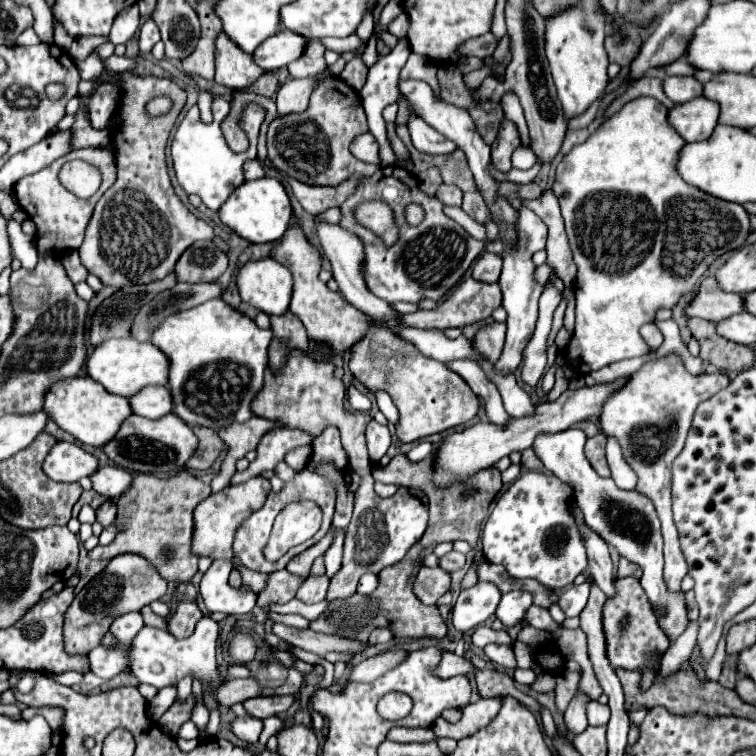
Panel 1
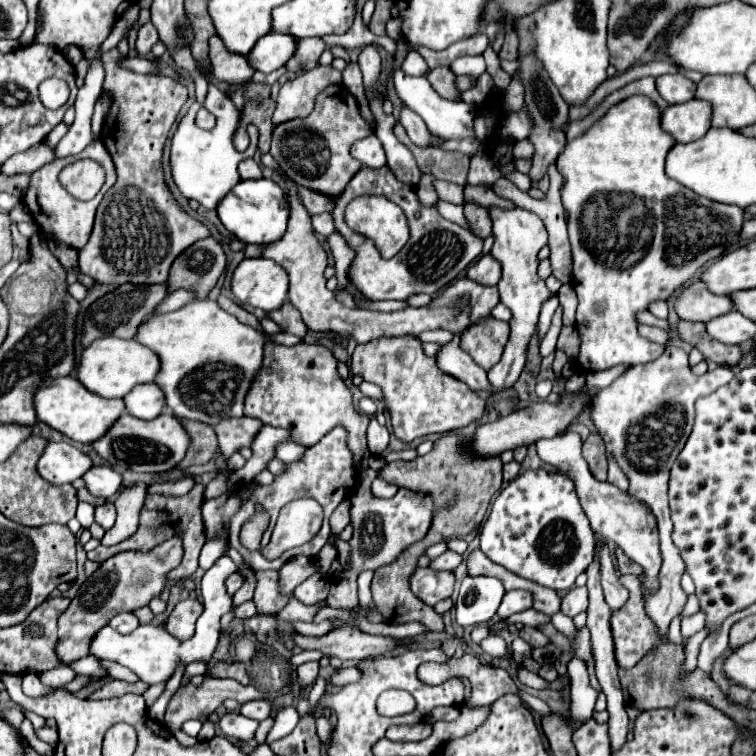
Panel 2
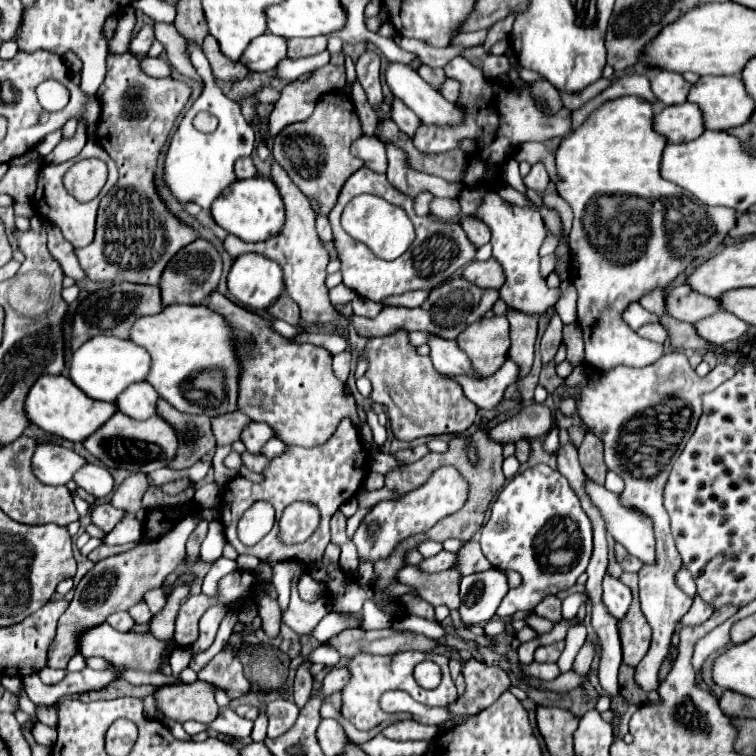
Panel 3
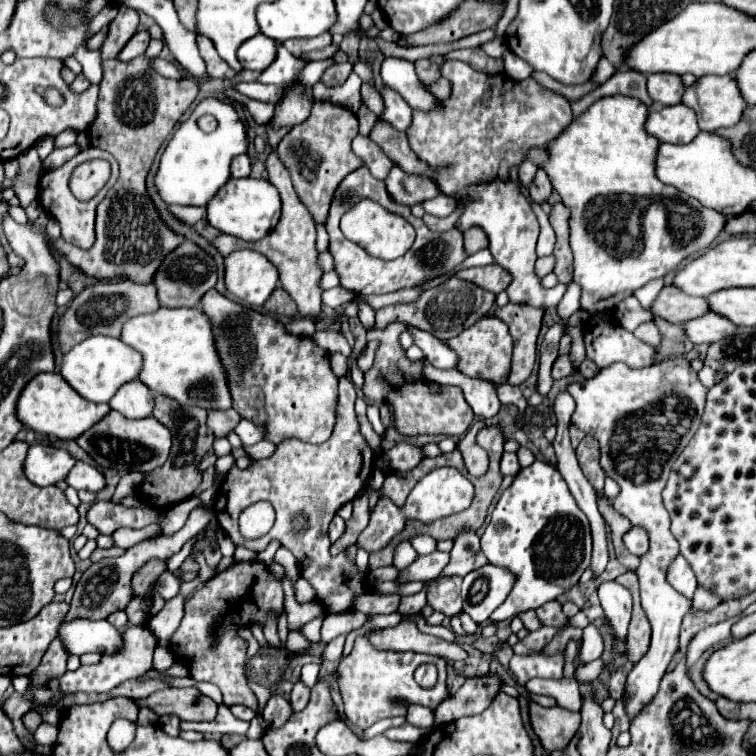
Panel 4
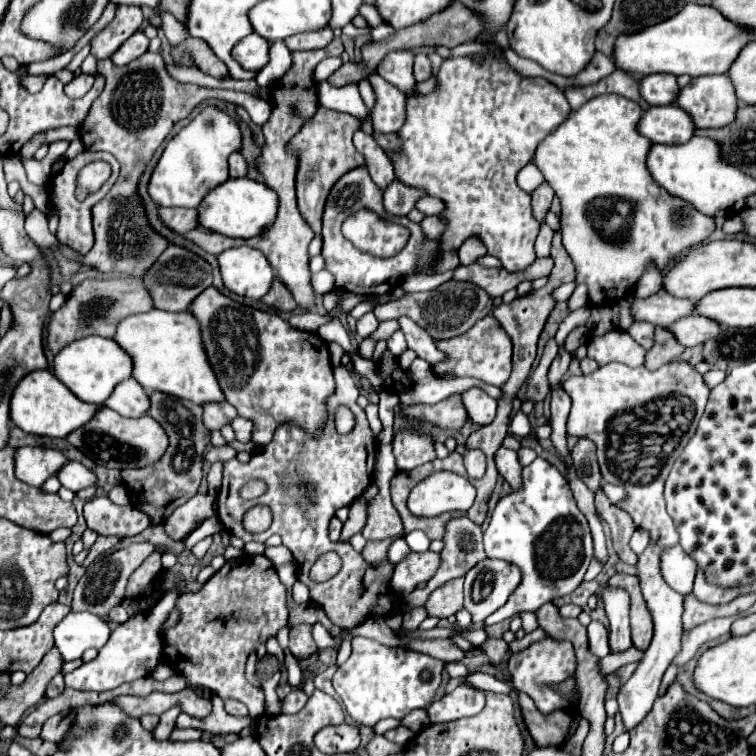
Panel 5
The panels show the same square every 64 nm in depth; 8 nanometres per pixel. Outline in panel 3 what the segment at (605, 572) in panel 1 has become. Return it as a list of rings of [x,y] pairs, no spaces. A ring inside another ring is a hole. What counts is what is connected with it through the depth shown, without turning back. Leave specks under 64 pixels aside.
[[[606,572],[604,576],[604,594],[602,594],[602,600],[604,600],[604,606],[608,608],[608,612],[614,616],[614,618],[620,618],[624,616],[624,612],[628,610],[628,604],[632,602],[632,594],[630,594],[630,588],[624,586],[620,580],[616,580],[614,576],[610,576]]]

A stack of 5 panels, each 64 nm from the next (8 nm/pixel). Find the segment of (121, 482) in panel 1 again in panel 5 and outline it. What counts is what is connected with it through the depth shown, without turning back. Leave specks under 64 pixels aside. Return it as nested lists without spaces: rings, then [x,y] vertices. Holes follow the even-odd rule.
[[[68,462],[66,468],[60,470],[58,480],[64,488],[68,488],[72,492],[78,492],[78,490],[88,488],[88,486],[96,486],[96,482],[98,482],[96,474],[80,462]]]

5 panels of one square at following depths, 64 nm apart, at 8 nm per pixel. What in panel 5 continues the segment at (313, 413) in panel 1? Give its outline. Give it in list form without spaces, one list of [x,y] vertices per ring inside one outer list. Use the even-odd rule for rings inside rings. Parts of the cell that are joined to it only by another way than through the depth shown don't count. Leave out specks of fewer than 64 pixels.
[[[216,288],[202,292],[192,302],[190,312],[194,312],[204,328],[204,348],[208,348],[208,358],[212,360],[212,368],[216,368],[216,376],[220,376],[220,386],[224,388],[226,400],[238,410],[238,416],[254,422],[254,442],[266,446],[272,440],[274,430],[282,424],[294,424],[310,434],[322,434],[320,430],[328,418],[326,400],[336,390],[336,380],[332,374],[328,346],[318,334],[296,330],[278,314],[268,314],[234,302]]]

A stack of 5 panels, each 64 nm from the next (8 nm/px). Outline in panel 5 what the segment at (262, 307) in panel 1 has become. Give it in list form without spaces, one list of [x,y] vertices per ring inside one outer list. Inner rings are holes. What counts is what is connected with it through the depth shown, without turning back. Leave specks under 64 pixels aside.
[[[240,246],[226,250],[218,256],[218,262],[224,286],[254,302],[262,300],[264,292],[268,292],[274,282],[274,272],[266,256],[262,256],[256,248]]]

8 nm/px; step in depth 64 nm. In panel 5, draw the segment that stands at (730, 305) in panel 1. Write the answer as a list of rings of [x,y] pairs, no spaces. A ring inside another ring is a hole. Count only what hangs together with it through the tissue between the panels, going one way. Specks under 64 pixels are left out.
[[[666,290],[656,292],[646,300],[636,300],[632,306],[632,314],[636,320],[648,320],[656,326],[668,326],[676,320],[694,314],[696,302],[686,298],[676,298]]]

